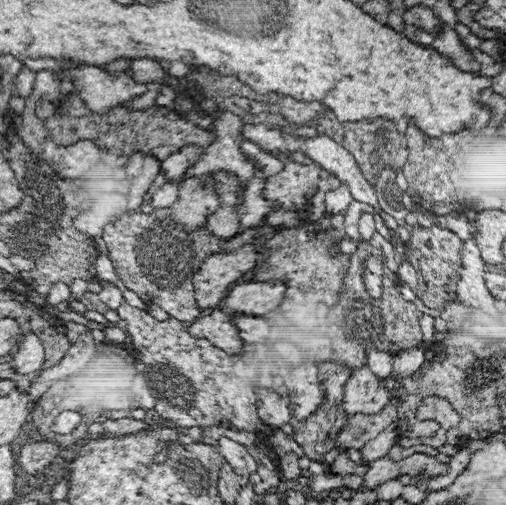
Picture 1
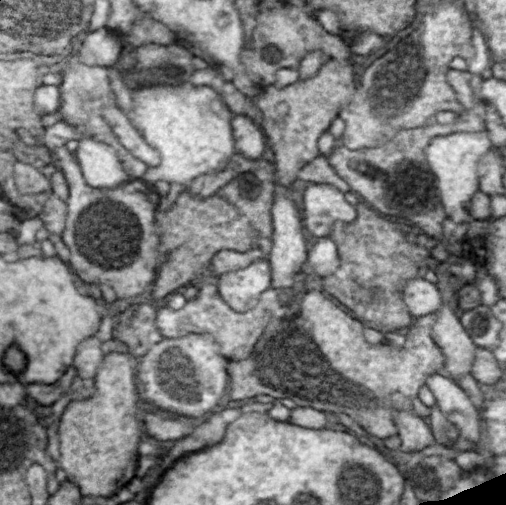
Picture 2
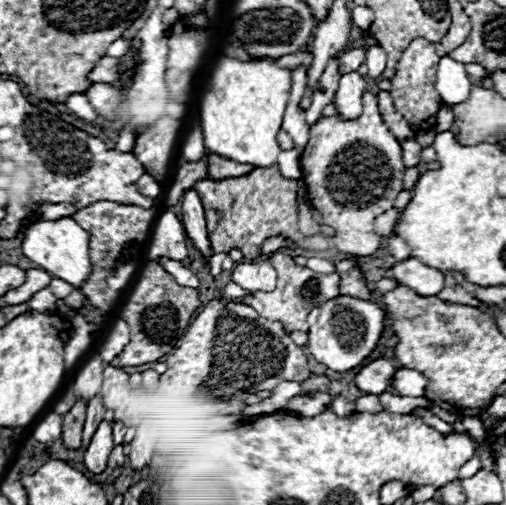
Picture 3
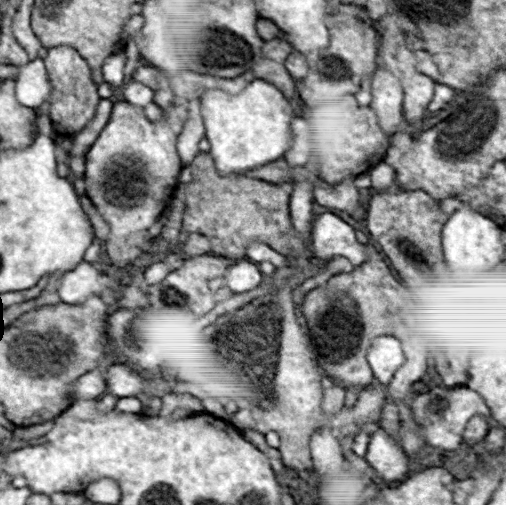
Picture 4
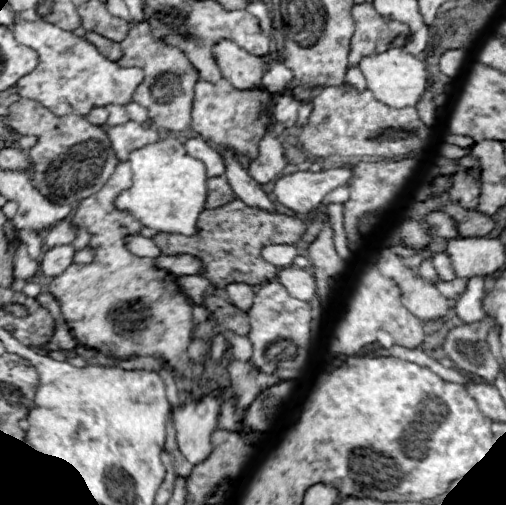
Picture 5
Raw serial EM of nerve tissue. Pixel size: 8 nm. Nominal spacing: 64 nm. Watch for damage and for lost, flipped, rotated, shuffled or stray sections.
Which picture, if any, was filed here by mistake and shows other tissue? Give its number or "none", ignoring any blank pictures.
1

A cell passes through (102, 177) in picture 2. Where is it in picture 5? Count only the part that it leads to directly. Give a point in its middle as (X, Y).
(56, 262)

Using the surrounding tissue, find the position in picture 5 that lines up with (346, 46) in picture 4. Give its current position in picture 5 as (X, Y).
(158, 59)

